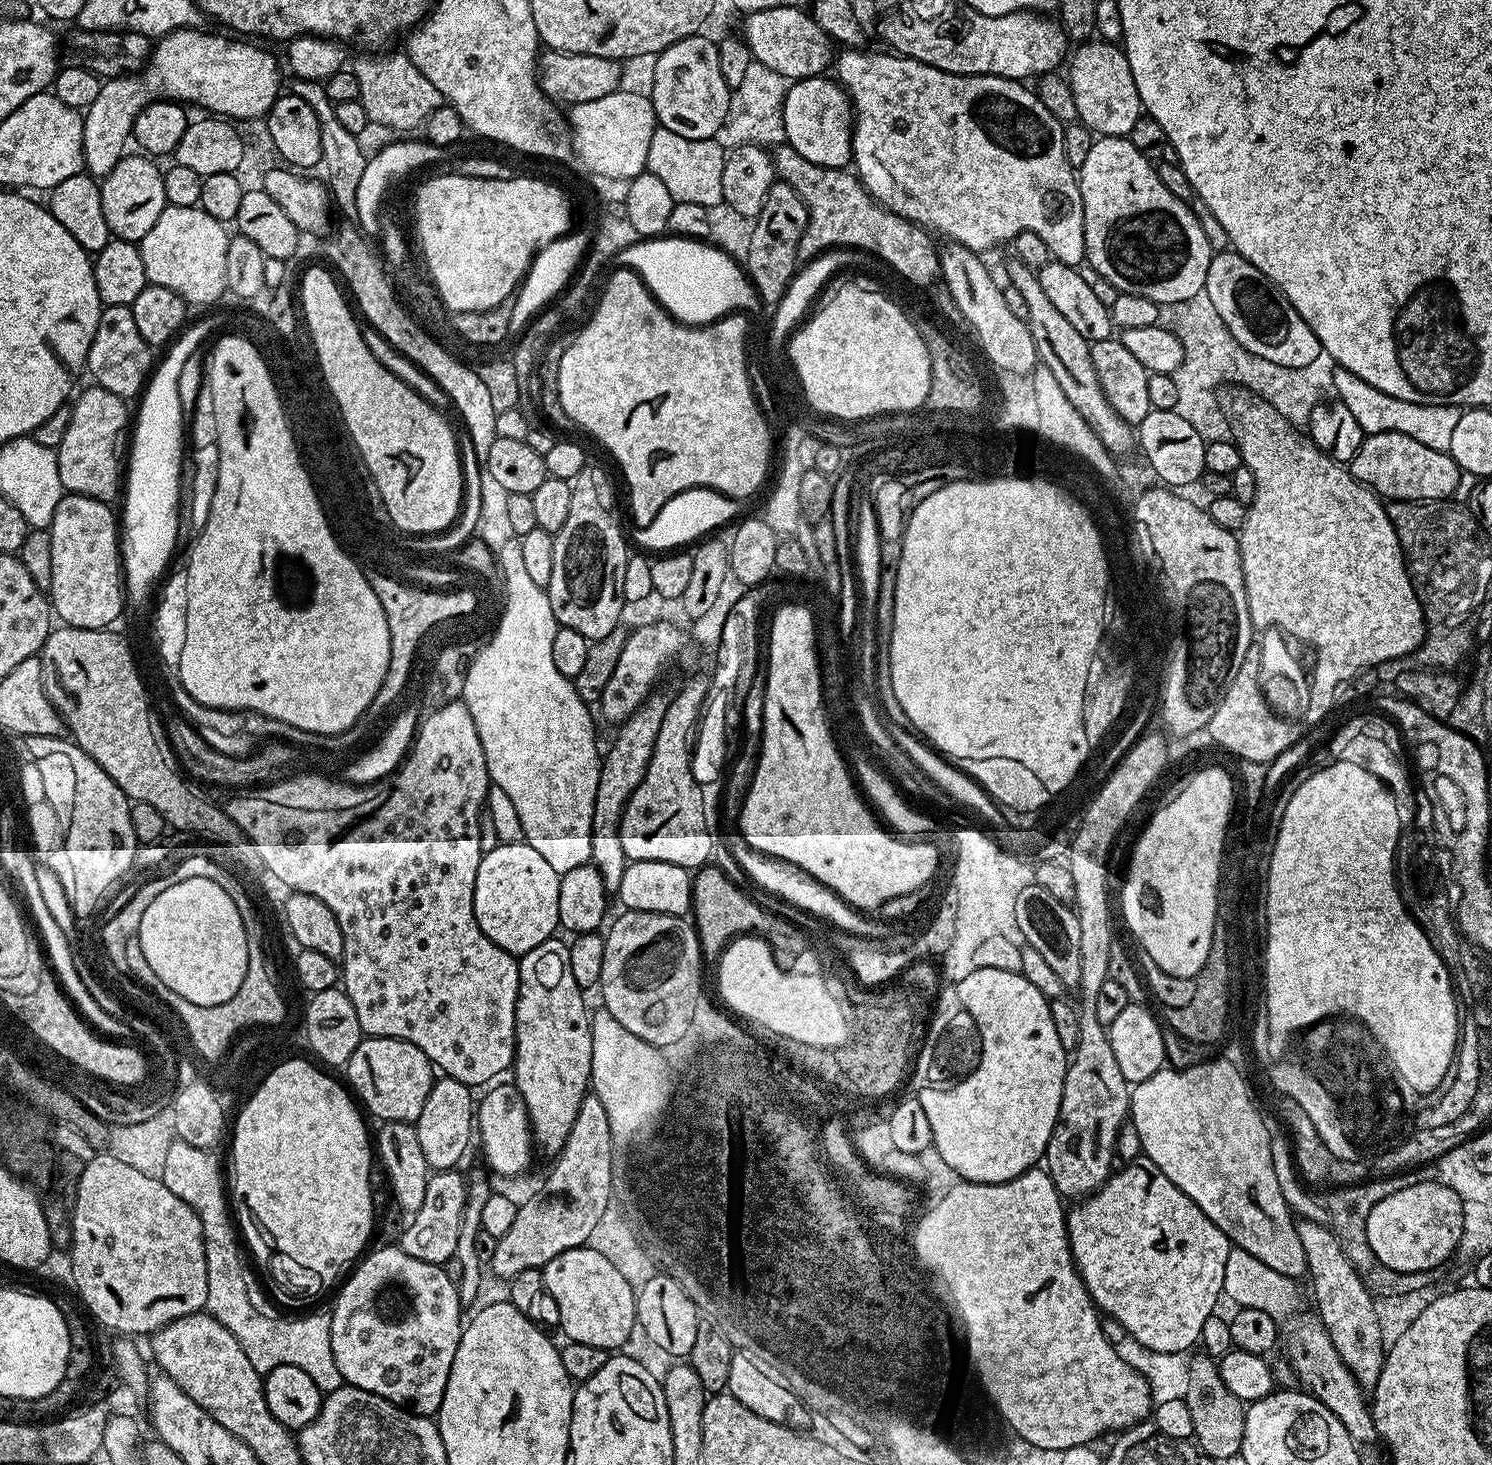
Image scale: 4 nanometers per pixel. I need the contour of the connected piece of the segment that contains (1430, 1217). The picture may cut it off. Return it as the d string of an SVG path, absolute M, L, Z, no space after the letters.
M1426 1178L1418 1186L1406 1186L1406 1190L1398 1190L1389 1197L1378 1201L1373 1209L1370 1210L1369 1217L1366 1219L1366 1238L1369 1239L1370 1248L1378 1256L1379 1262L1385 1263L1386 1266L1398 1271L1424 1271L1430 1270L1432 1267L1447 1265L1447 1260L1454 1256L1454 1253L1459 1249L1463 1229L1464 1215L1462 1214L1462 1202L1458 1198L1458 1194L1454 1194L1454 1190L1450 1190L1445 1184L1441 1184L1432 1178Z

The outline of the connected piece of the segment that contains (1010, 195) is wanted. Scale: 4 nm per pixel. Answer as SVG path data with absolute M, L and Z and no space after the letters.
M850 48L840 53L834 60L835 79L839 81L852 102L854 123L852 126L852 159L855 175L865 190L877 204L883 204L889 212L903 216L905 220L919 224L921 228L937 237L945 236L945 241L966 246L971 252L985 254L999 244L1015 241L1018 234L1033 232L1046 242L1049 253L1059 263L1080 266L1085 263L1084 255L1084 207L1080 193L1080 181L1077 173L1066 162L1064 149L1064 125L1046 106L1042 106L1039 95L1032 92L1019 80L1007 80L1001 76L959 76L926 66L908 56L884 52L870 52Z

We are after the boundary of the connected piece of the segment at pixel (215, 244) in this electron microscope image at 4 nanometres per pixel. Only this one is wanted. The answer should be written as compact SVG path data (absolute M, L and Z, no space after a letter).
M168 204L162 214L158 214L158 222L150 226L150 234L146 234L138 242L142 254L142 266L146 270L148 284L166 286L166 290L174 290L185 304L212 304L220 295L225 295L226 282L226 250L230 232L227 232L225 221L210 218L198 206L174 206Z

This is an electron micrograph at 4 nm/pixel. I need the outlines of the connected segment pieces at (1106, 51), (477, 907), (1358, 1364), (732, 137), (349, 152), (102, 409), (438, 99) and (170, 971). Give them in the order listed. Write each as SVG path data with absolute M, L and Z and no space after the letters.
M1093 38L1077 48L1080 49L1071 53L1066 79L1072 86L1079 123L1085 124L1097 137L1128 137L1130 130L1134 130L1134 122L1142 115L1142 105L1123 47L1116 42Z
M526 842L519 844L501 844L497 843L495 848L487 849L480 857L480 865L478 866L478 878L474 882L474 914L478 926L492 939L502 950L513 954L523 954L534 950L534 946L538 946L542 942L553 939L557 935L560 928L560 919L558 918L558 886L560 885L561 873L554 870L554 866L550 866L550 862L546 862L546 858L542 858L542 854L538 854L538 850L534 850L534 846L530 846Z
M1300 1218L1296 1220L1296 1229L1306 1252L1307 1275L1312 1276L1312 1292L1318 1304L1317 1317L1355 1380L1362 1389L1373 1389L1381 1376L1386 1355L1375 1297L1363 1284L1327 1225Z
M754 60L745 71L744 81L731 91L726 118L722 120L722 125L715 132L713 139L726 152L748 144L783 145L785 143L784 104L789 85L787 78Z
M297 80L291 81L291 95L301 96L310 106L310 110L314 110L314 114L320 123L320 133L322 134L322 158L320 164L324 168L325 176L322 176L323 183L326 185L330 200L333 205L340 207L340 212L345 216L345 221L352 222L356 220L358 208L355 205L355 198L358 193L358 184L365 173L366 164L369 157L364 154L364 148L357 136L350 134L350 130L344 129L336 117L336 110L332 100L326 94L324 84L319 80Z
M91 386L75 397L69 414L65 436L56 448L58 474L62 474L65 493L89 496L95 500L112 502L122 492L122 460L120 464L120 435L129 427L130 414L125 397L110 394L110 390Z
M400 52L382 58L360 58L352 71L359 80L360 104L366 110L369 123L392 130L410 130L421 127L426 119L444 102L441 92L409 57Z
M189 880L167 887L142 914L139 942L150 970L186 1002L218 1006L242 986L248 965L248 939L230 895L215 882Z

